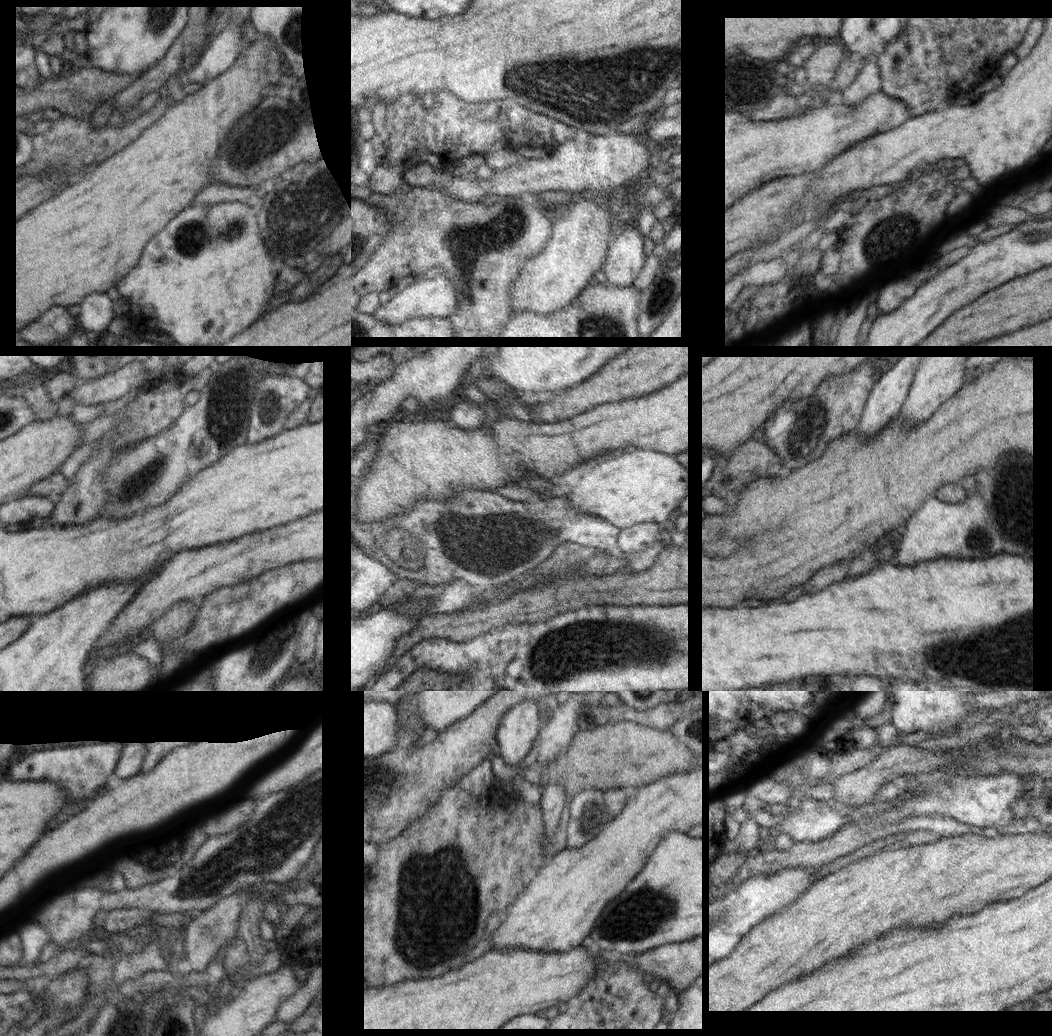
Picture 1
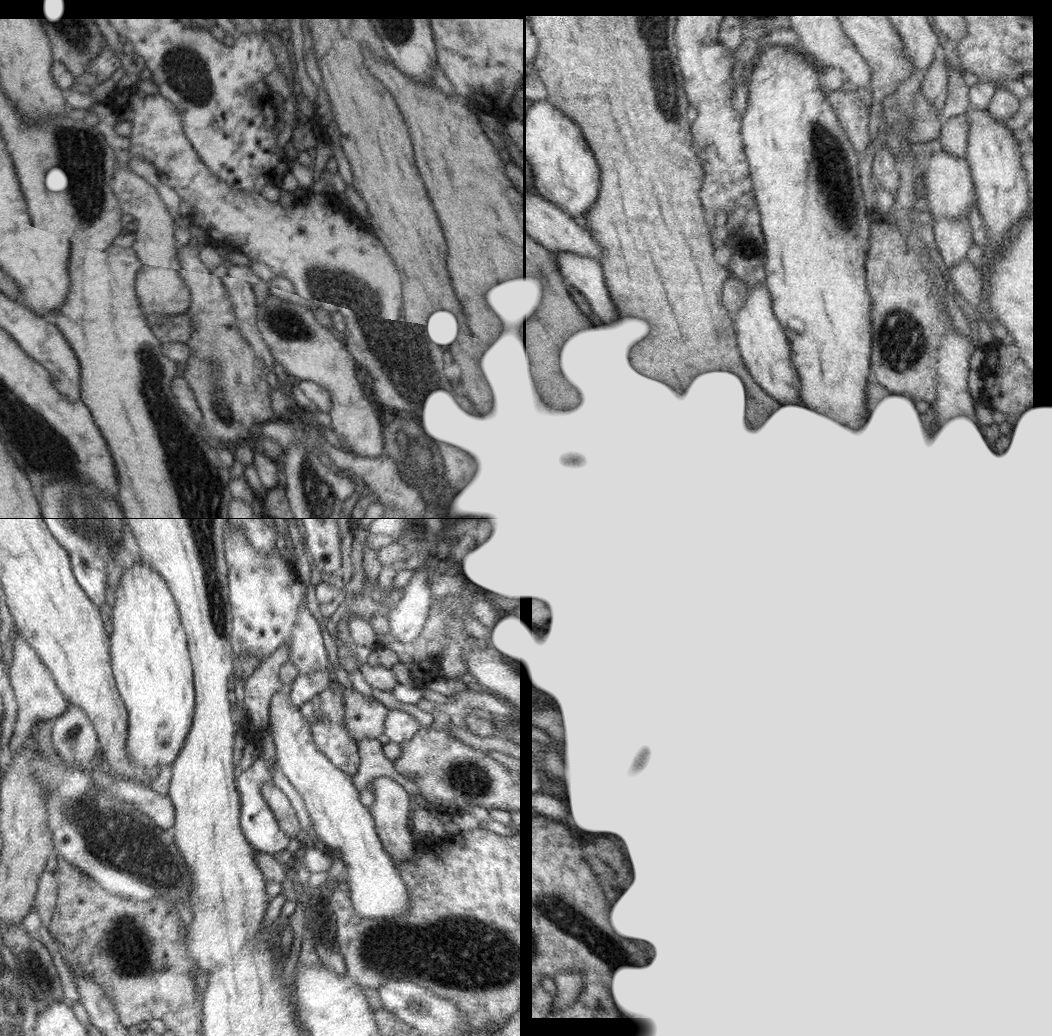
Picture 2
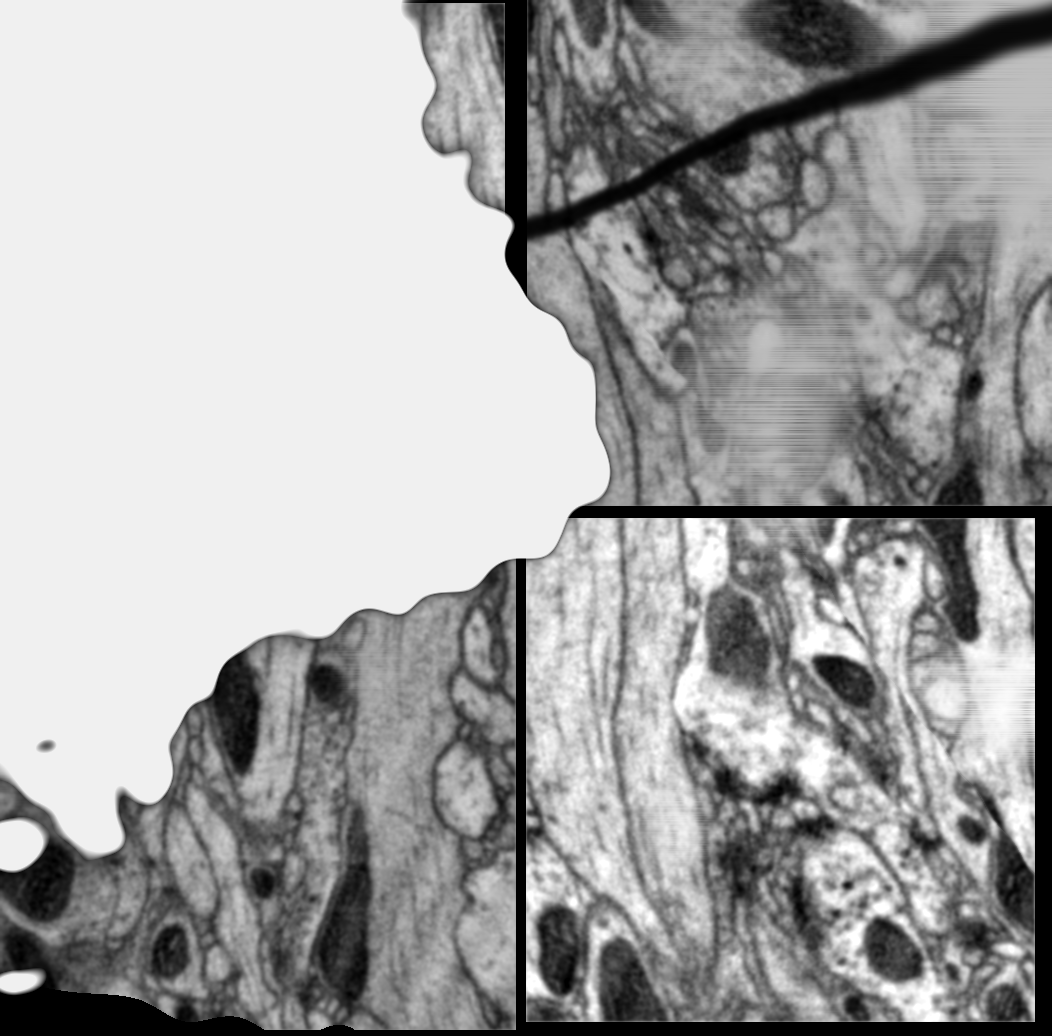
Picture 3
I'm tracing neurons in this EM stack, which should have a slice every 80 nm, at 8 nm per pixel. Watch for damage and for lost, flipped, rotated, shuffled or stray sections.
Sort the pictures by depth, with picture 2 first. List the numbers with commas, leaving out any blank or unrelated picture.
2, 3, 1

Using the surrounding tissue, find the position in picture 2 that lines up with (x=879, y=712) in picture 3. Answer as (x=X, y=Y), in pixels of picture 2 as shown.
(x=251, y=293)

